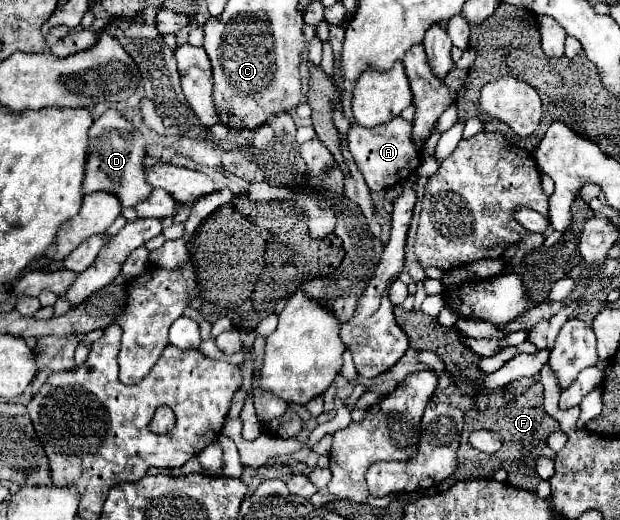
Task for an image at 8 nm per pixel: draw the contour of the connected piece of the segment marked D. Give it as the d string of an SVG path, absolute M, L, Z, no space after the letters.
M105 111L99 119L95 119L89 137L91 137L91 151L87 157L83 191L115 193L121 199L123 207L135 207L137 203L147 199L153 187L147 183L147 167L143 163L147 153L145 153L145 139L141 131L129 119L121 115L109 115L109 111Z

